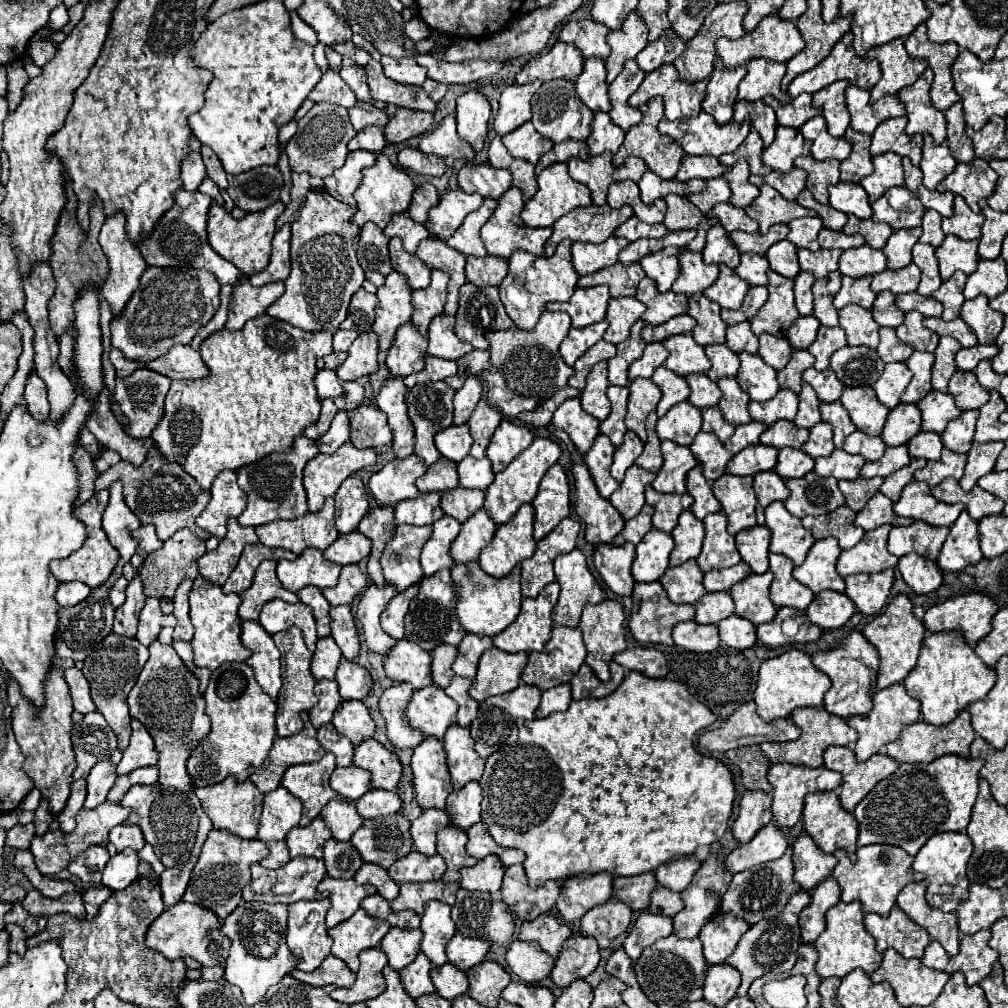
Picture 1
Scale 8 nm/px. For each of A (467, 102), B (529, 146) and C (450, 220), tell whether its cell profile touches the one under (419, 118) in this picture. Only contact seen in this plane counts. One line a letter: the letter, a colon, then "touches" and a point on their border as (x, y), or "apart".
A: apart
B: apart
C: apart

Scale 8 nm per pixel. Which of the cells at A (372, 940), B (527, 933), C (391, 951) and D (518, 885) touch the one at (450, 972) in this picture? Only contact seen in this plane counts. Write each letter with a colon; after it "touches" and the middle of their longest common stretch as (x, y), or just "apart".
A: apart
B: apart
C: apart
D: apart

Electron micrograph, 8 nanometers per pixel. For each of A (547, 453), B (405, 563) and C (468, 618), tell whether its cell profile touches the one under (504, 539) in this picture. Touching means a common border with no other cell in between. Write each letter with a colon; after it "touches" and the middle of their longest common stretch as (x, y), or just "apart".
A: touches (515, 514)
B: apart
C: touches (490, 574)

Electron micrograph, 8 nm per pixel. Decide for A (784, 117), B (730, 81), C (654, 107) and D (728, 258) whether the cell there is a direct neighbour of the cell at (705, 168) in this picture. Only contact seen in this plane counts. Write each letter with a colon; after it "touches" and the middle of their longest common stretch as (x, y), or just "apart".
A: apart
B: apart
C: touches (679, 166)
D: apart

